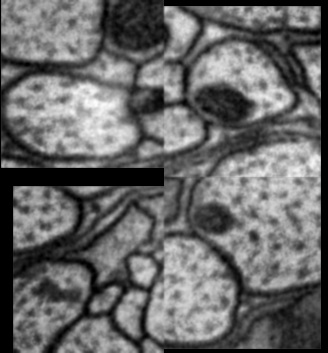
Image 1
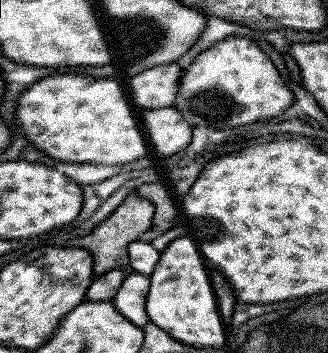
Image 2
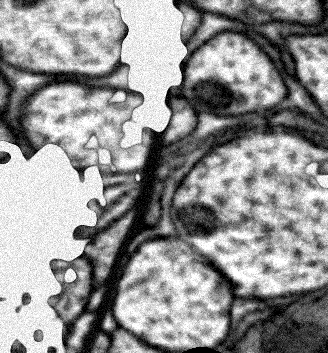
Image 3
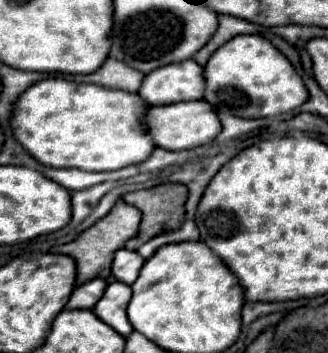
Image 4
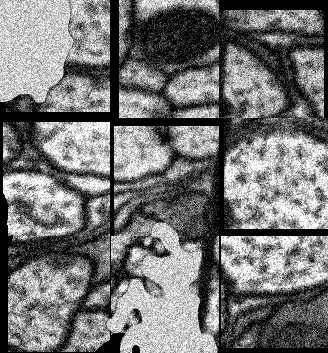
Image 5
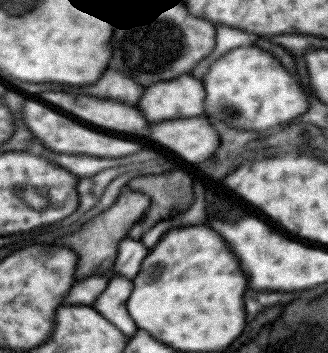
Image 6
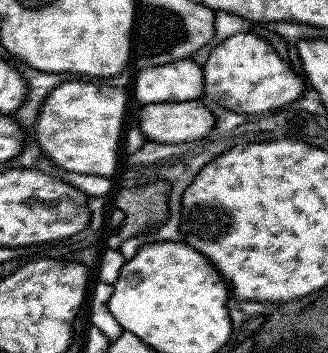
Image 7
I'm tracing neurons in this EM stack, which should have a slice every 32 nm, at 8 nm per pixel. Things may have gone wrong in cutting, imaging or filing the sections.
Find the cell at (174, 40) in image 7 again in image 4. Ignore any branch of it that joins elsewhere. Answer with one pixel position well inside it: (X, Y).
(155, 26)

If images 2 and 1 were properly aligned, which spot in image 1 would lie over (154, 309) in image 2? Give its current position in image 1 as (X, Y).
(151, 324)

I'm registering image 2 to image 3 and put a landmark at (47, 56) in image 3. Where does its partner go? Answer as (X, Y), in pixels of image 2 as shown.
(52, 48)

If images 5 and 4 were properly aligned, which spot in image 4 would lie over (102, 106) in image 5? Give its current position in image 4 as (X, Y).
(84, 111)

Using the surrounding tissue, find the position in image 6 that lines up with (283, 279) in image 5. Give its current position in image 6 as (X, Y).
(299, 273)

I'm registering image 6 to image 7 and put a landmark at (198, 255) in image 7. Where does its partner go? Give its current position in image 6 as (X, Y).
(218, 241)

